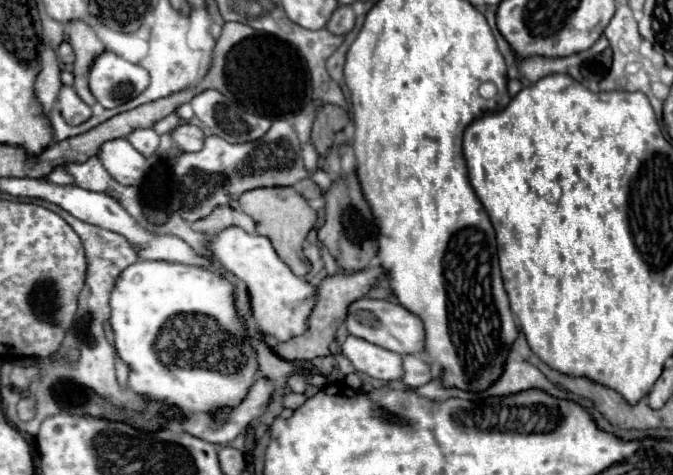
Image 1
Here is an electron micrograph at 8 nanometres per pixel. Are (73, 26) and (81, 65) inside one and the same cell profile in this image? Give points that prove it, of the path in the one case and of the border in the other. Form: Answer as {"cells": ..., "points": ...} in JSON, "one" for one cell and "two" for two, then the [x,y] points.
{"cells":"one","points":[[82,46]]}

